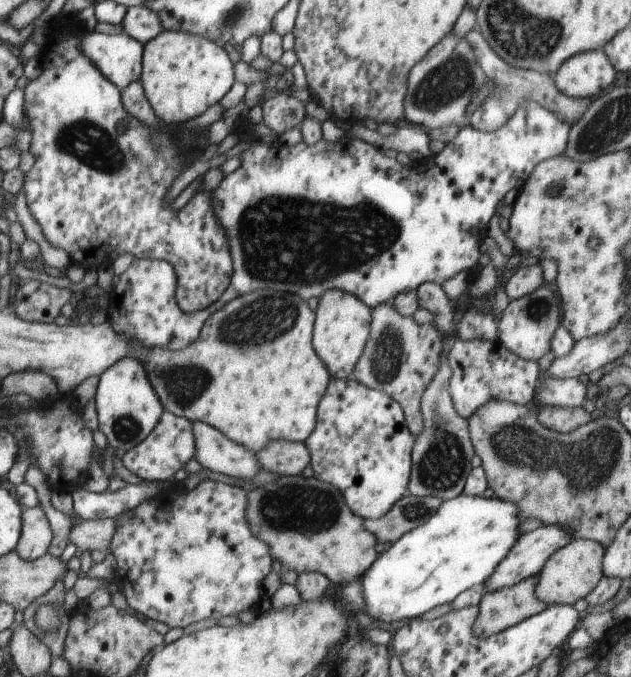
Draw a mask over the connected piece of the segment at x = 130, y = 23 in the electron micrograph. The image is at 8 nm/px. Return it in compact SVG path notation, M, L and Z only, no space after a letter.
M144 5L128 7L121 25L124 33L142 44L163 31L158 14Z

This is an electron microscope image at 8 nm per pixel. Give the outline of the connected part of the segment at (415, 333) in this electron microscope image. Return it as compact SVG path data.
M391 302L370 308L370 338L354 370L352 378L368 388L382 390L403 408L409 431L416 437L424 430L421 402L424 390L438 372L444 335L434 323L418 325L413 316L402 316Z

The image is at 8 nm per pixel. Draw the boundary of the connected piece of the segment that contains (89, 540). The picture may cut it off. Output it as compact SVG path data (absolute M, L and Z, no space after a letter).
M116 517L98 520L78 521L70 529L69 542L72 542L79 552L84 550L109 551L110 543L116 532Z

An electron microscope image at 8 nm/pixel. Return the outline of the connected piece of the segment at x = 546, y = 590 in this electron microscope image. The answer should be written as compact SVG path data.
M574 539L558 552L554 552L548 562L539 572L538 586L536 586L536 598L552 606L556 604L574 605L580 598L590 594L603 574L603 556L605 548L599 542L590 539Z

